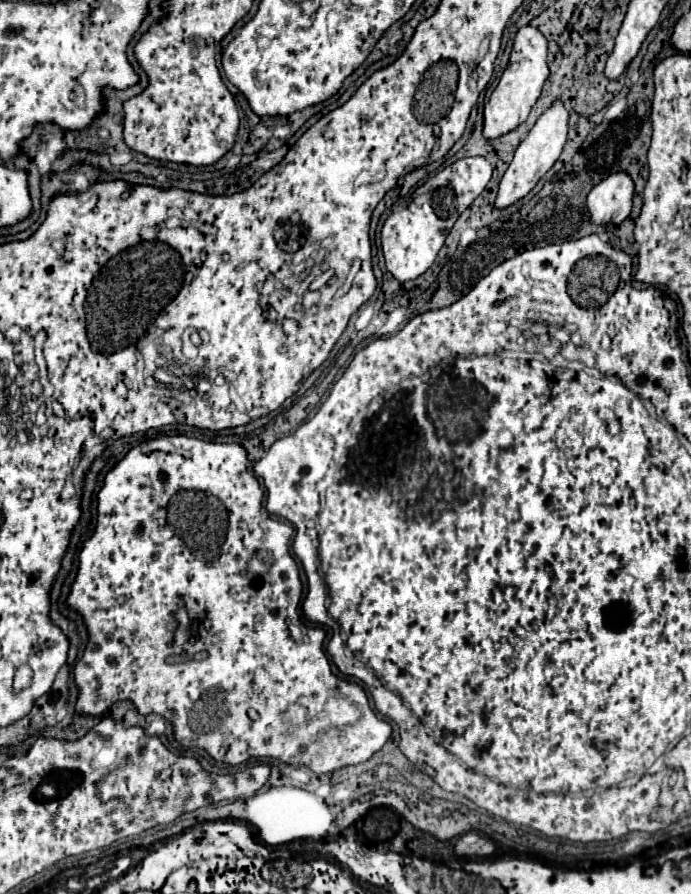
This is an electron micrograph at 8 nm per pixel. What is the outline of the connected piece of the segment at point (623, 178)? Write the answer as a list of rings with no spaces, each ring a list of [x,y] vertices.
[[[616,172],[598,182],[588,194],[588,210],[594,224],[620,224],[632,210],[634,182],[630,174]]]

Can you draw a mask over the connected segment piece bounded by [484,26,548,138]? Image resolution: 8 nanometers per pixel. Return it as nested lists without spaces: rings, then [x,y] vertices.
[[[522,26],[514,36],[514,46],[510,54],[508,68],[504,70],[498,86],[494,88],[490,100],[484,106],[484,136],[486,138],[498,138],[514,128],[518,128],[530,114],[532,106],[536,104],[542,86],[548,78],[548,64],[546,64],[546,52],[548,42],[544,34],[534,26]]]

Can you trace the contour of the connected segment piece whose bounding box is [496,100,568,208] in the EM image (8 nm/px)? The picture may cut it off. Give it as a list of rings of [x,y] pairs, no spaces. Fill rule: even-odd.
[[[554,100],[552,106],[536,120],[536,124],[528,132],[526,140],[518,146],[518,150],[516,150],[504,178],[500,180],[500,190],[498,190],[498,198],[496,198],[498,208],[506,208],[506,206],[514,204],[516,200],[524,198],[536,186],[536,182],[558,160],[558,156],[560,156],[560,152],[562,152],[562,148],[566,144],[566,134],[568,134],[568,110],[566,110],[562,100]]]

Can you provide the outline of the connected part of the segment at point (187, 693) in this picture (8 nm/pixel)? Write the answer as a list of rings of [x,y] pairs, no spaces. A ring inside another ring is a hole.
[[[176,436],[176,446],[180,446],[180,448],[184,448],[184,450],[190,450],[190,452],[192,452],[192,454],[190,454],[190,456],[182,456],[182,454],[166,454],[166,452],[152,452],[152,454],[148,454],[148,456],[146,456],[146,454],[144,454],[144,452],[142,452],[142,448],[140,448],[140,446],[138,446],[138,448],[132,448],[132,450],[130,450],[130,452],[128,452],[128,454],[126,454],[126,456],[124,456],[124,460],[120,460],[120,462],[118,462],[118,464],[116,464],[116,466],[114,466],[114,468],[112,468],[112,470],[110,470],[110,472],[108,472],[108,474],[106,474],[106,478],[104,478],[104,486],[102,486],[102,490],[100,490],[100,494],[98,494],[98,524],[96,524],[96,530],[94,530],[94,534],[92,534],[92,538],[88,538],[88,540],[86,540],[86,542],[84,542],[84,546],[82,546],[82,552],[80,552],[80,568],[78,568],[78,576],[76,576],[76,580],[74,580],[74,584],[72,584],[72,592],[70,592],[70,596],[68,596],[68,606],[70,606],[70,608],[74,608],[74,610],[78,610],[78,612],[80,612],[80,614],[82,614],[82,618],[84,618],[84,620],[86,620],[86,626],[88,626],[88,632],[90,632],[90,642],[88,642],[88,646],[86,646],[86,652],[84,652],[84,656],[82,656],[82,660],[80,660],[80,662],[76,662],[76,666],[74,666],[74,678],[76,678],[76,684],[78,684],[78,690],[80,690],[80,696],[78,696],[78,704],[76,704],[76,712],[78,712],[78,714],[94,714],[94,716],[96,716],[96,714],[98,714],[98,716],[100,716],[100,714],[102,714],[102,712],[104,712],[104,710],[106,710],[106,708],[110,708],[110,706],[112,706],[112,704],[114,704],[114,702],[118,702],[118,700],[132,700],[132,702],[134,702],[134,706],[136,706],[136,708],[138,708],[138,712],[140,712],[140,714],[160,714],[160,716],[164,716],[164,718],[166,718],[166,720],[170,720],[170,722],[172,722],[172,726],[174,726],[174,732],[176,732],[176,740],[178,740],[178,742],[180,742],[180,744],[182,744],[182,746],[186,746],[186,748],[204,748],[204,750],[206,750],[206,752],[208,752],[208,754],[210,754],[210,756],[212,756],[212,758],[214,758],[214,760],[220,760],[220,762],[228,762],[228,764],[234,764],[234,766],[236,766],[236,764],[242,764],[242,762],[246,762],[246,760],[248,760],[248,758],[254,758],[254,759],[257,759],[257,758],[278,758],[278,760],[282,760],[282,762],[286,762],[286,764],[298,764],[298,766],[308,766],[308,768],[312,768],[312,770],[314,770],[314,772],[320,772],[320,774],[326,774],[326,772],[334,772],[334,770],[338,770],[338,768],[344,768],[344,766],[350,766],[350,764],[360,764],[360,762],[364,762],[364,760],[368,760],[368,758],[370,758],[370,756],[372,756],[372,754],[374,754],[374,752],[378,752],[378,750],[380,750],[380,748],[382,748],[382,746],[384,746],[384,744],[386,744],[386,740],[388,740],[388,738],[390,738],[390,734],[392,734],[392,726],[390,726],[390,724],[386,724],[386,722],[384,722],[384,720],[380,720],[380,718],[378,718],[378,716],[376,716],[376,714],[374,714],[374,712],[372,712],[372,708],[370,708],[370,704],[368,704],[368,698],[366,698],[366,694],[364,694],[364,690],[362,690],[362,688],[360,688],[360,686],[356,686],[356,684],[352,684],[352,682],[346,682],[346,680],[340,680],[340,678],[336,678],[336,676],[334,676],[334,674],[332,674],[332,672],[330,672],[330,662],[328,662],[328,658],[326,658],[326,654],[324,654],[324,638],[326,638],[326,632],[324,632],[324,630],[322,630],[322,628],[306,628],[306,626],[304,626],[304,622],[302,622],[302,618],[300,618],[300,612],[298,612],[298,606],[300,606],[300,598],[302,598],[302,582],[300,582],[300,572],[298,572],[298,566],[296,566],[296,562],[294,562],[294,558],[292,558],[292,556],[290,556],[290,550],[288,550],[288,542],[290,542],[290,536],[292,536],[292,532],[294,532],[294,530],[292,530],[292,526],[290,526],[290,524],[286,524],[286,522],[280,522],[280,520],[274,520],[274,518],[270,518],[270,514],[268,514],[268,512],[266,512],[266,510],[264,510],[264,508],[262,508],[262,504],[260,504],[260,500],[262,500],[262,498],[264,498],[264,490],[262,490],[262,488],[260,488],[260,484],[258,484],[258,480],[256,480],[256,478],[254,478],[254,476],[250,476],[250,474],[248,474],[248,470],[246,470],[246,462],[248,462],[248,458],[246,458],[246,450],[244,450],[244,448],[242,448],[242,446],[240,446],[240,444],[212,444],[212,442],[204,442],[204,440],[198,440],[198,438],[188,438],[188,436]],[[174,620],[177,620],[177,622],[178,622],[178,624],[179,624],[179,625],[180,625],[180,626],[179,626],[179,628],[178,628],[178,629],[177,629],[177,630],[176,630],[176,631],[175,631],[175,633],[174,633],[174,632],[172,632],[172,624],[174,624]],[[191,620],[194,620],[194,624],[196,624],[196,628],[198,628],[198,638],[190,638],[190,640],[186,640],[186,636],[185,636],[185,634],[183,634],[183,633],[184,633],[184,632],[185,632],[185,631],[186,631],[186,630],[187,630],[187,628],[188,628],[188,626],[189,626],[189,625],[190,625],[190,623],[191,623]]]

